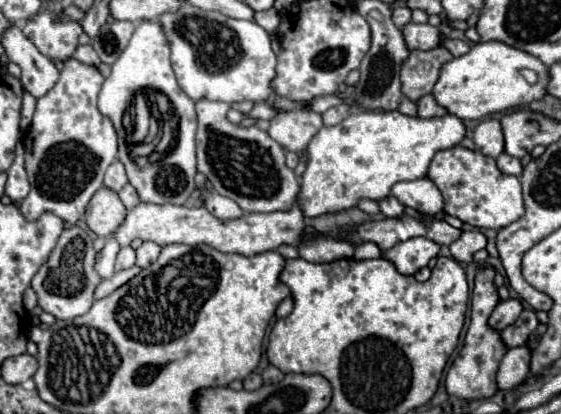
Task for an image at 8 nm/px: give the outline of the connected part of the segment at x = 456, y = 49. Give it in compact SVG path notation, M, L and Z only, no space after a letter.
M446 38L446 40L442 42L442 46L444 46L444 48L448 48L448 50L450 50L450 54L452 54L454 58L464 56L466 52L470 52L470 44L468 44L468 42L464 42L464 40L452 40L452 38Z

